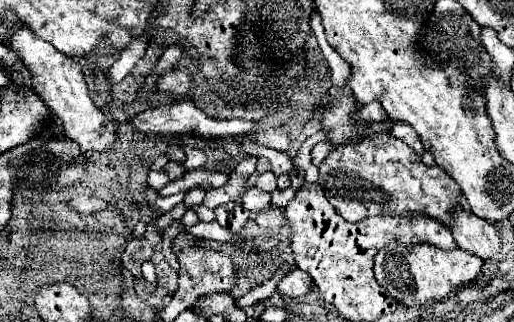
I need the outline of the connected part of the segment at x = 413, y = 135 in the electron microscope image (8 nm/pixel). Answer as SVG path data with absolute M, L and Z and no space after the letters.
M390 119L388 127L390 127L390 129L386 129L388 135L402 139L402 141L408 143L418 155L422 155L424 147L422 147L422 143L420 143L420 137L418 137L418 133L416 133L408 123L402 123L402 121L394 121L394 119Z

